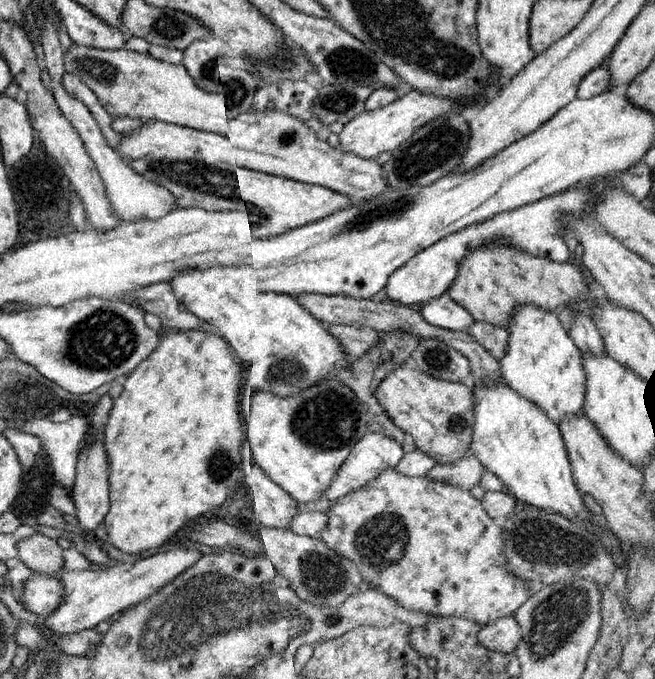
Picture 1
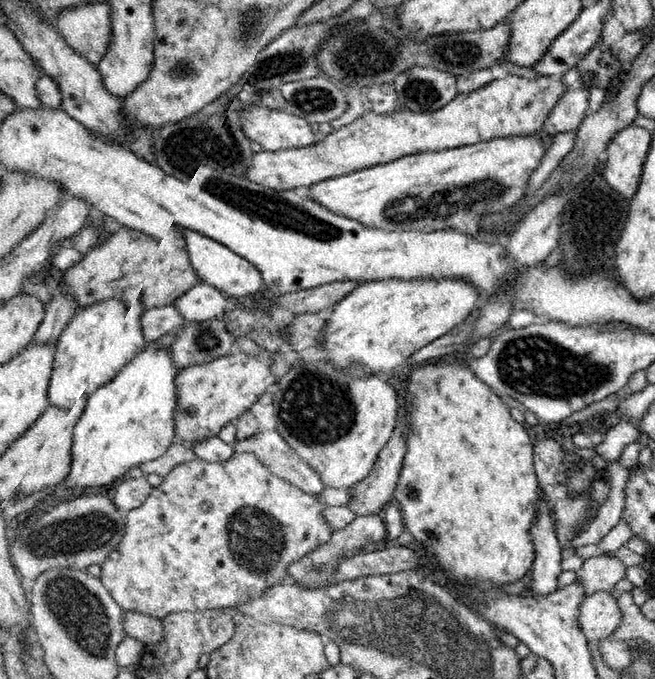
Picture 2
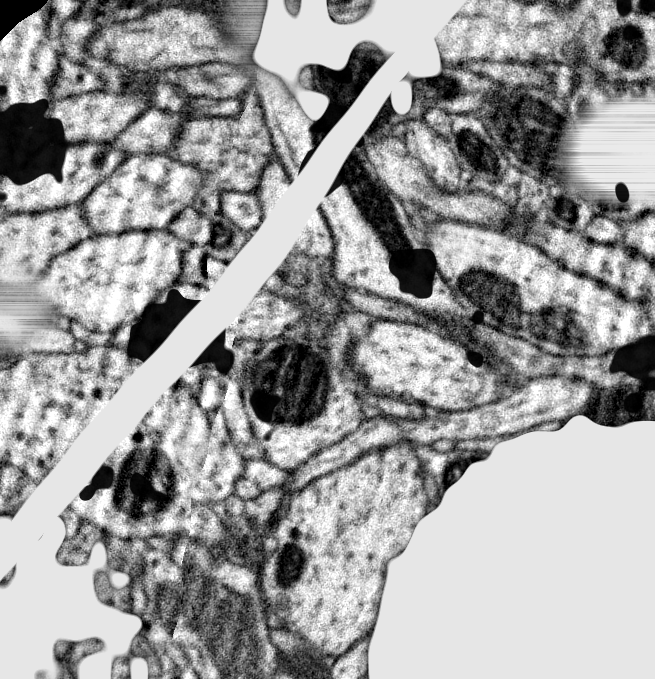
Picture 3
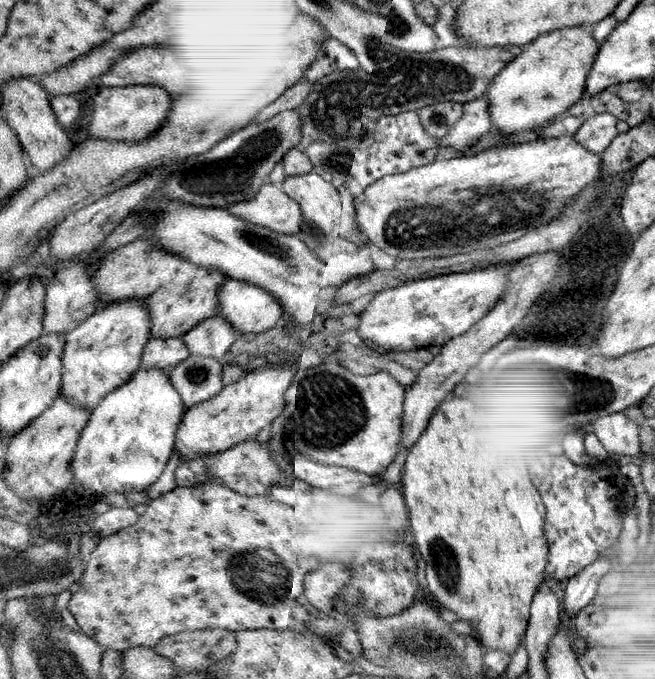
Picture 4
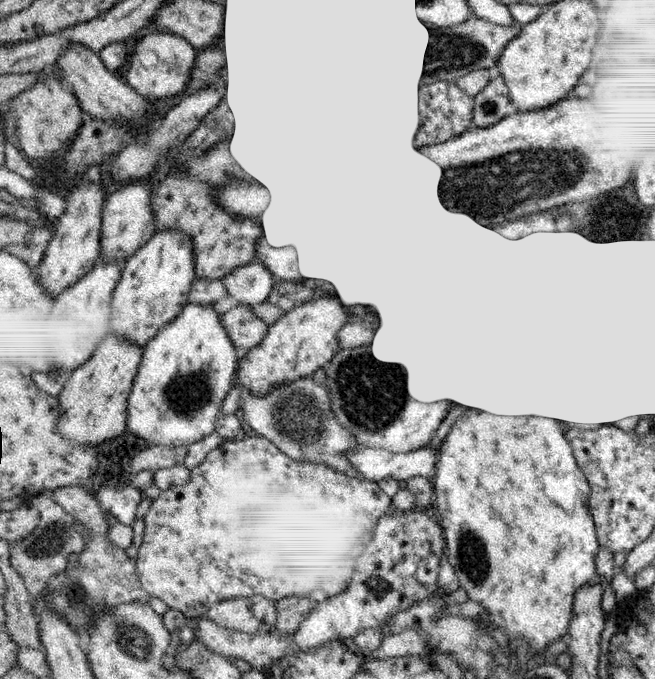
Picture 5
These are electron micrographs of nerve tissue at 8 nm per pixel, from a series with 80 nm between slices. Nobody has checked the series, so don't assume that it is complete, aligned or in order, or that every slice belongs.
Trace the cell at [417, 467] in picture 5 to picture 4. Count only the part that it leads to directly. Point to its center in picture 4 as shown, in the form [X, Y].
[335, 479]

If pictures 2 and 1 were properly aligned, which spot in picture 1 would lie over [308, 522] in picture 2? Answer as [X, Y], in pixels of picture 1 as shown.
[327, 528]

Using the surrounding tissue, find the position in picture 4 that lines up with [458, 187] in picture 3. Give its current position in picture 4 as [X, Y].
[337, 197]

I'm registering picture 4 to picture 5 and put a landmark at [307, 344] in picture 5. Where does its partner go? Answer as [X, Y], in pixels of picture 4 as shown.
[259, 397]

